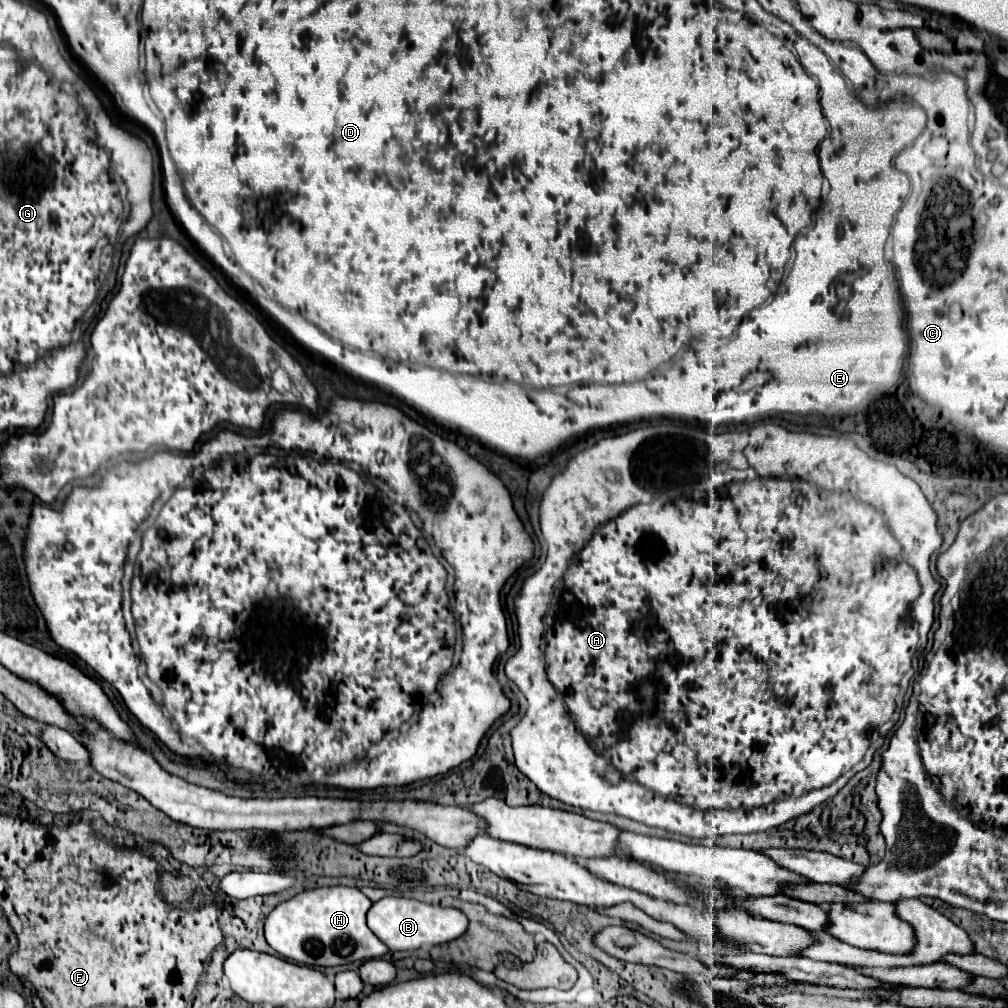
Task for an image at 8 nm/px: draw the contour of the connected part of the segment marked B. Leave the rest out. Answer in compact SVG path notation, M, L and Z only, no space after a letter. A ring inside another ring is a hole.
M384 897L368 911L368 927L390 951L414 951L424 945L440 945L454 941L468 929L468 919L458 909L446 909L440 905L428 905L406 897Z

